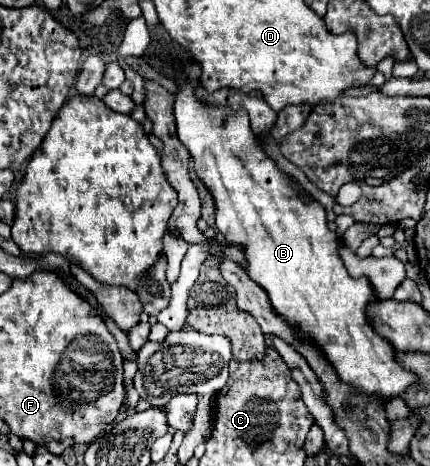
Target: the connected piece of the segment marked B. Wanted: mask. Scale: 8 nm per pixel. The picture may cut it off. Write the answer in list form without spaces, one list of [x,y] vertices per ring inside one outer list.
[[[190,63],[186,69],[186,83],[178,89],[174,97],[174,117],[178,127],[178,139],[186,145],[194,159],[194,169],[198,177],[206,183],[216,201],[216,227],[226,243],[244,247],[248,269],[246,273],[254,279],[274,303],[274,309],[280,317],[296,327],[300,335],[314,339],[318,347],[322,347],[328,361],[334,365],[338,377],[342,381],[352,383],[356,391],[364,391],[370,395],[378,395],[380,399],[388,399],[394,395],[402,395],[412,383],[414,375],[404,371],[396,359],[394,349],[386,339],[382,339],[370,327],[364,309],[372,303],[374,291],[372,285],[362,279],[352,279],[338,255],[338,237],[326,227],[326,211],[318,201],[302,203],[296,195],[294,187],[296,179],[286,175],[276,167],[276,163],[266,157],[262,151],[258,137],[250,129],[250,119],[246,111],[232,111],[228,107],[212,107],[198,103],[194,91],[198,89],[198,65]]]

